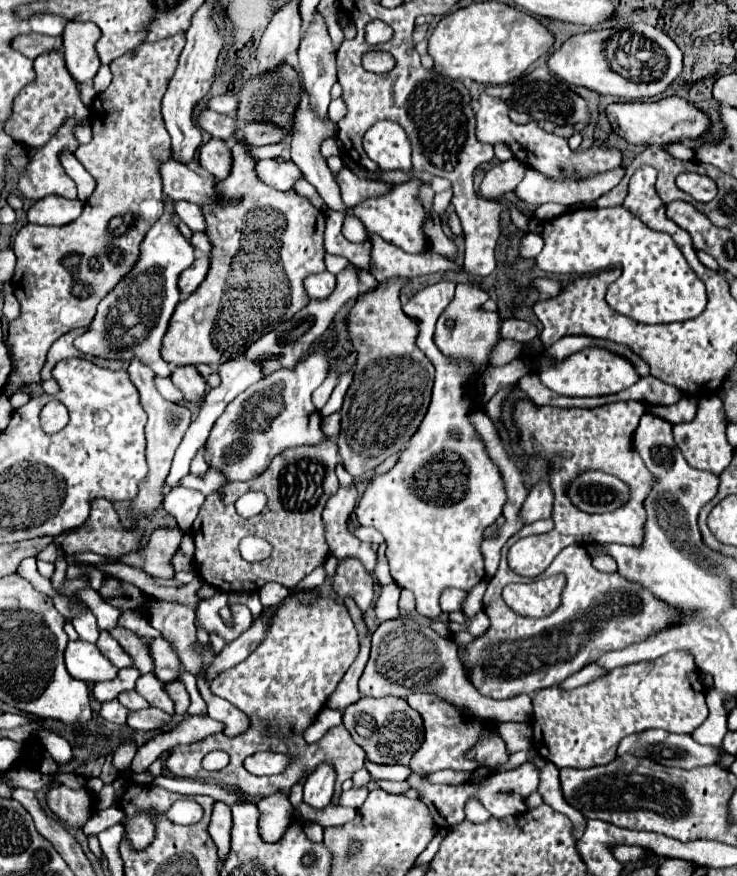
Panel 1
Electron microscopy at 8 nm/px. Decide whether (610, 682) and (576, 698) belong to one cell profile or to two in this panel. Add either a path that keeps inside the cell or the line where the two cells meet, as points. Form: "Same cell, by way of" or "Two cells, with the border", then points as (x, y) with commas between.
Same cell, by way of (590, 690)

